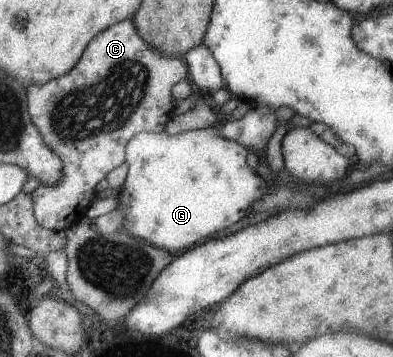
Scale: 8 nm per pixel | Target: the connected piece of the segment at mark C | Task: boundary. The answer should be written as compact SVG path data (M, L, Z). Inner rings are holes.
M128 17L106 26L106 29L92 37L78 61L65 74L42 85L31 83L26 88L26 105L30 119L39 131L42 141L63 163L63 174L58 184L38 184L29 195L38 225L45 230L63 231L79 217L86 215L86 209L96 197L96 183L125 161L126 142L138 132L164 131L172 116L173 99L170 89L180 79L187 80L187 67L182 58L166 57L152 49L138 35L133 21Z

